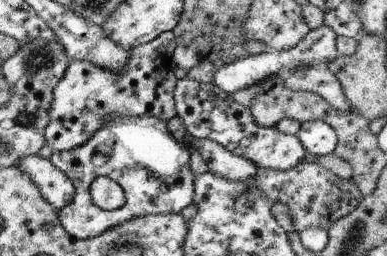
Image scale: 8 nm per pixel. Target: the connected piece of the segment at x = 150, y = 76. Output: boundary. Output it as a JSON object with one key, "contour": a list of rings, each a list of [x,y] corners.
{"contour":[[[169,31],[153,42],[132,48],[123,76],[115,76],[85,61],[69,63],[64,77],[54,88],[51,124],[46,136],[48,145],[53,151],[61,151],[86,144],[97,129],[117,116],[148,115],[166,121],[177,116],[174,90],[178,80],[173,73],[173,55],[177,47],[175,35]]]}

